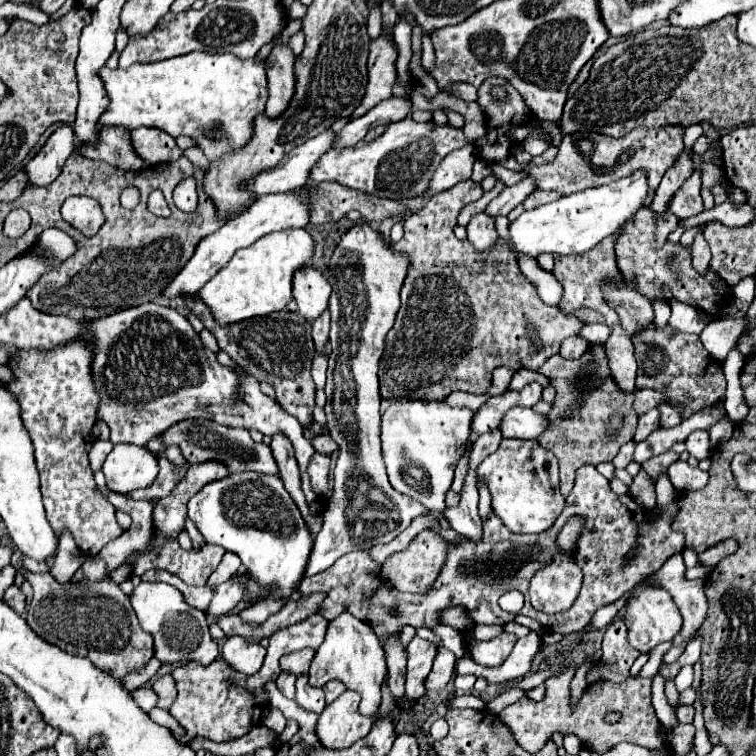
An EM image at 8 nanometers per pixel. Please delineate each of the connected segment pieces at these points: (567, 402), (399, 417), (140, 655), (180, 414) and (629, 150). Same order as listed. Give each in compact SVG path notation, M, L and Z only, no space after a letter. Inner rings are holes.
M595 342L589 344L589 350L583 356L573 360L565 360L561 354L551 356L541 368L537 368L537 372L543 374L557 390L557 396L547 414L549 428L537 436L537 442L557 456L561 466L561 494L569 496L575 482L575 472L581 466L609 462L617 456L623 444L633 440L637 428L633 394L625 394L613 380L605 346ZM613 412L621 412L625 416L625 428L621 428L617 438L609 438L605 434L605 420L609 420Z
M405 400L405 402L395 402L391 404L383 418L381 418L381 442L383 442L383 458L385 458L385 466L387 466L387 476L391 486L401 492L411 496L413 500L425 504L429 510L433 512L441 512L445 508L445 494L451 488L453 482L453 474L455 474L455 466L461 460L463 452L465 452L465 444L469 440L471 434L471 418L473 418L473 410L471 408L463 408L463 406L449 406L445 402L427 402L427 400ZM413 468L421 468L423 472L417 472L417 486L409 486L403 476L411 474L415 476L415 472L409 472Z
M21 568L19 572L35 588L25 620L49 644L59 646L67 654L89 658L93 666L109 672L113 678L123 678L153 658L153 636L139 626L129 596L115 582L91 582L87 578L81 582L57 582L51 574L31 574Z
M149 302L149 304L135 306L135 308L125 308L121 312L115 312L111 316L105 316L93 322L93 334L95 334L93 382L97 384L97 392L101 392L101 408L97 416L99 420L107 422L107 426L111 428L111 442L145 446L151 438L163 434L167 428L171 428L179 420L189 420L189 418L205 418L217 424L239 426L247 430L255 428L267 438L271 438L273 434L285 434L295 448L295 458L301 470L301 488L305 492L309 512L315 516L325 510L325 500L319 500L319 496L313 492L309 484L307 464L311 456L315 454L315 450L305 440L301 424L293 420L293 416L289 416L279 406L277 400L265 396L259 390L259 382L253 376L237 374L235 370L221 366L215 354L203 346L203 342L199 340L199 334L191 328L185 316L181 316L177 310L169 306Z
M665 126L665 128L635 128L629 134L621 138L611 138L597 132L573 132L567 134L561 144L559 152L553 162L543 166L529 166L521 164L517 170L525 170L531 174L539 190L557 190L561 194L573 194L587 188L603 186L615 180L621 180L625 176L631 176L635 170L643 170L647 174L649 182L649 196L643 202L643 208L647 208L653 202L655 190L665 174L667 168L671 168L679 154L683 152L683 126Z

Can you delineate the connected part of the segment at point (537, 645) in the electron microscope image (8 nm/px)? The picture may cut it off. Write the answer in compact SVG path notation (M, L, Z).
M529 632L527 636L515 642L509 658L497 668L481 668L471 658L461 658L457 662L457 674L475 674L477 678L485 678L489 684L505 684L509 680L517 680L531 670L535 654L541 650L541 636L537 632Z

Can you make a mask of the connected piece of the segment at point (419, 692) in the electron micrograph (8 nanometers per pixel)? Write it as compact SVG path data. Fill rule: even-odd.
M415 636L407 648L407 698L421 698L425 694L425 678L431 672L437 646Z

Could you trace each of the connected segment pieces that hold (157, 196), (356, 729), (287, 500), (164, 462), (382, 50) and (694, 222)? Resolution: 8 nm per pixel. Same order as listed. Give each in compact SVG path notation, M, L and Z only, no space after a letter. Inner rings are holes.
M159 190L149 196L149 210L151 210L155 216L163 216L163 218L171 214L171 212L169 212L169 206L167 206L167 202L165 202L165 198L163 198L163 194L161 194Z
M347 690L319 714L315 734L325 748L343 750L365 738L377 718L379 716L373 716L373 720L369 720L369 716L361 716L357 692Z
M239 472L213 480L189 500L187 514L205 542L237 554L261 584L273 584L273 598L289 598L299 586L313 538L279 476Z
M159 454L159 476L155 478L155 482L149 486L149 488L143 488L143 490L135 490L129 494L131 500L141 500L141 498L147 498L147 500L159 500L159 498L165 498L171 494L171 490L185 478L187 470L189 470L189 464L185 462L183 466L173 466L165 454Z
M381 34L377 40L371 42L369 60L367 60L369 82L361 104L355 108L349 120L355 120L367 114L381 100L391 98L391 86L395 80L395 60L397 60L397 48L389 38L385 38L385 34Z
M727 198L723 204L715 206L713 210L705 210L705 212L701 212L699 216L693 216L693 218L689 218L689 220L681 220L679 226L683 226L685 230L689 230L689 228L695 228L695 226L699 226L699 224L707 224L707 222L711 222L711 220L719 220L719 222L723 222L723 224L729 226L729 228L739 228L739 226L749 224L749 222L753 220L753 216L755 216L755 210L753 210L749 204L737 206L737 204L733 204L733 202Z

